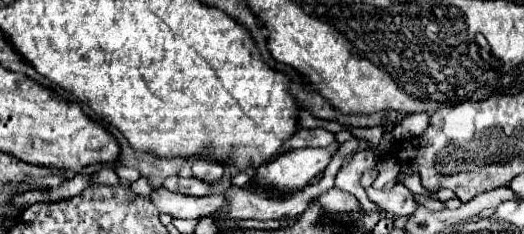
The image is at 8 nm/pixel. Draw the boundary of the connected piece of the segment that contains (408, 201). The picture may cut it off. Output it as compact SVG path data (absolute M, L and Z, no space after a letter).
M395 185L391 191L379 191L369 187L367 189L369 199L385 213L393 213L397 217L401 215L411 215L417 207L417 203L413 201L413 193L405 187L405 185Z

